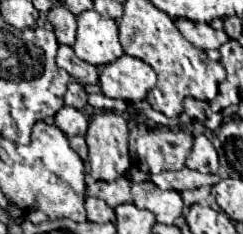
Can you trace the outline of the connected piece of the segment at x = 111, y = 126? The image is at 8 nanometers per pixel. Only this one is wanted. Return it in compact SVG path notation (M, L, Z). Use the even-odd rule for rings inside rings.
M99 113L91 119L85 141L89 145L89 175L101 181L115 181L131 167L125 143L129 127L123 115Z

